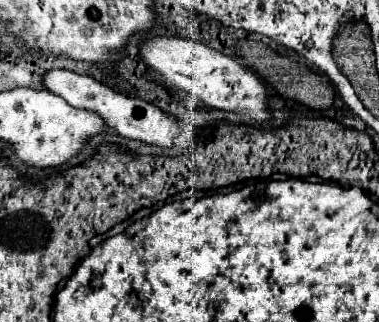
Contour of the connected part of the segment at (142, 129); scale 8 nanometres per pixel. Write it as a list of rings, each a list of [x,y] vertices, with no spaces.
[[[50,70],[44,76],[44,86],[46,86],[46,90],[62,96],[70,106],[86,108],[86,110],[100,114],[104,118],[104,122],[124,138],[140,140],[140,142],[162,146],[162,148],[172,148],[176,136],[180,134],[176,116],[166,114],[158,106],[152,106],[140,98],[130,98],[130,96],[118,94],[112,88],[100,84],[98,80],[94,80],[90,76],[80,76],[80,74],[68,72],[68,70]]]

